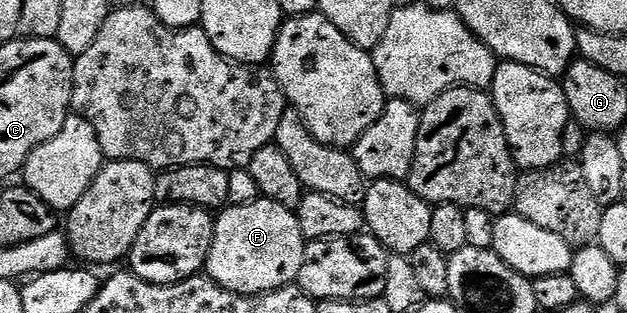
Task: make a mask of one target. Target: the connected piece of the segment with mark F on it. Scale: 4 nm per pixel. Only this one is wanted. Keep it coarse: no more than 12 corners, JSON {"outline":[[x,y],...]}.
{"outline":[[263,196],[217,214],[204,273],[249,297],[297,282],[295,210]]}

